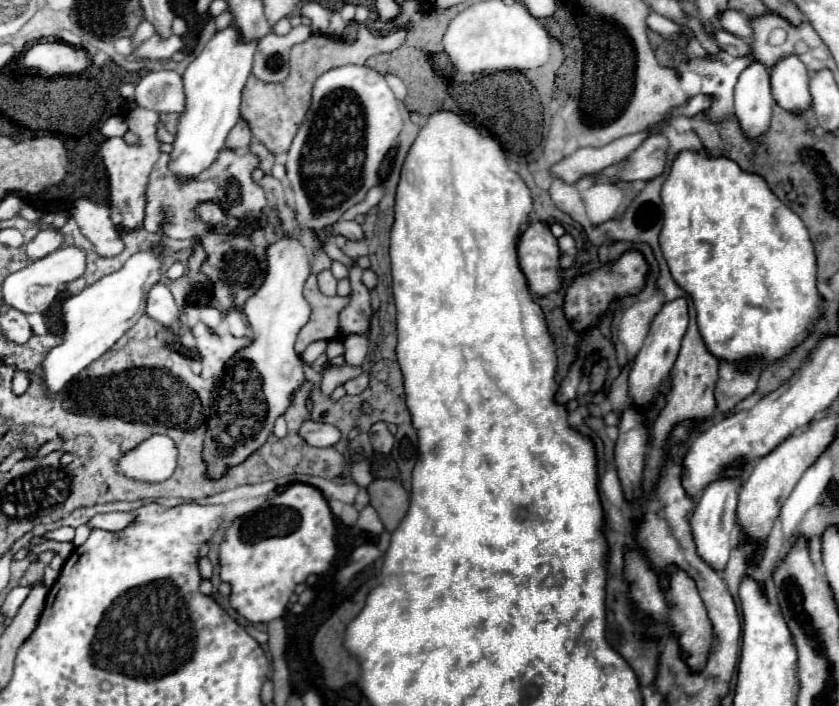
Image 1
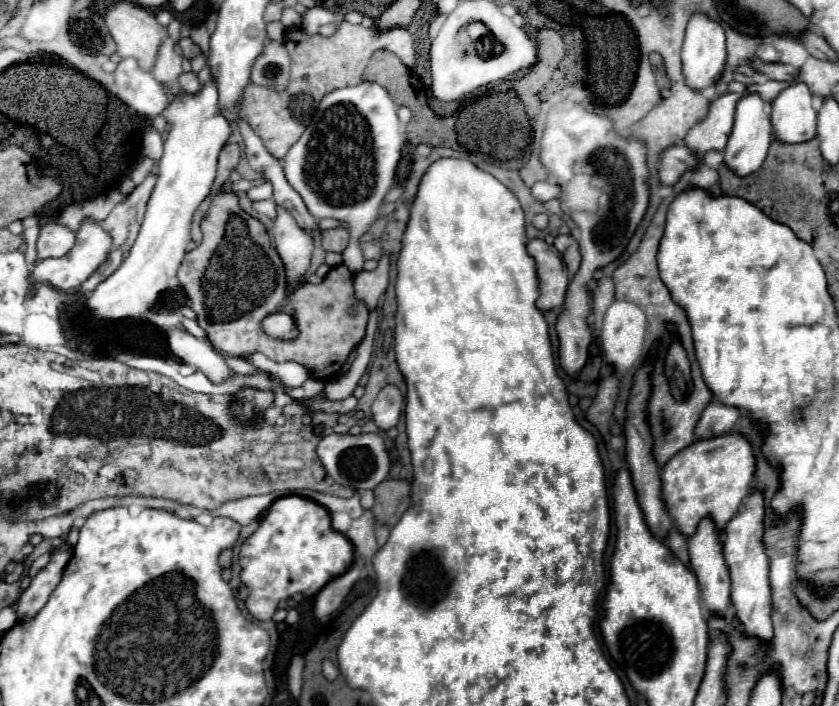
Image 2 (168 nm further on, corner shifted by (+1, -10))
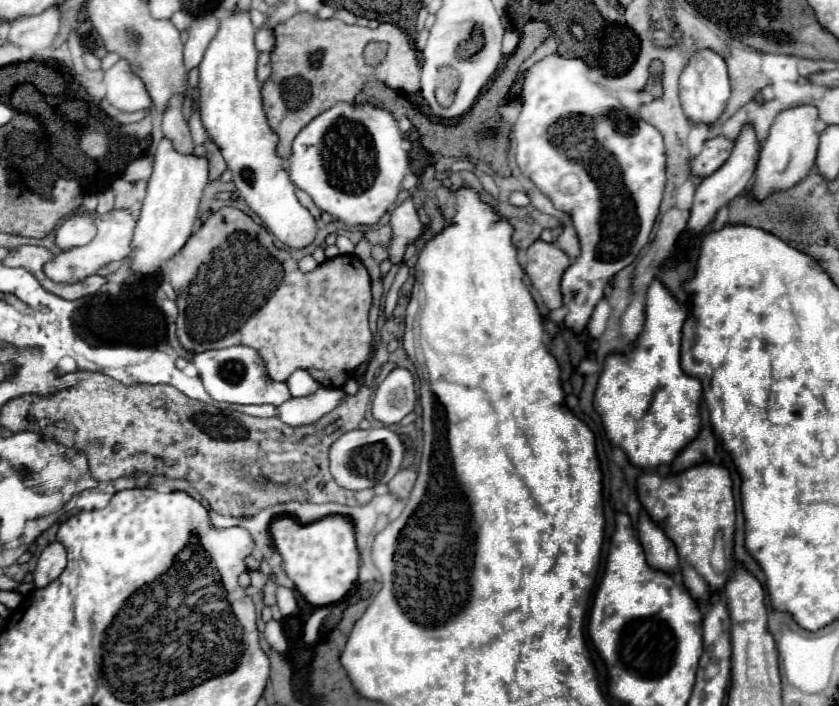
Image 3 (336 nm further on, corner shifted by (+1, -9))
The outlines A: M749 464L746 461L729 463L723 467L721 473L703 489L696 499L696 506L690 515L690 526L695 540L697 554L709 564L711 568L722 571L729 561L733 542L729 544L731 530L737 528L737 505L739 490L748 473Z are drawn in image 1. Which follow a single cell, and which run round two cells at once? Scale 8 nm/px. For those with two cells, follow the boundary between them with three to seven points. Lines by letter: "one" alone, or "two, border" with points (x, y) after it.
A: one

